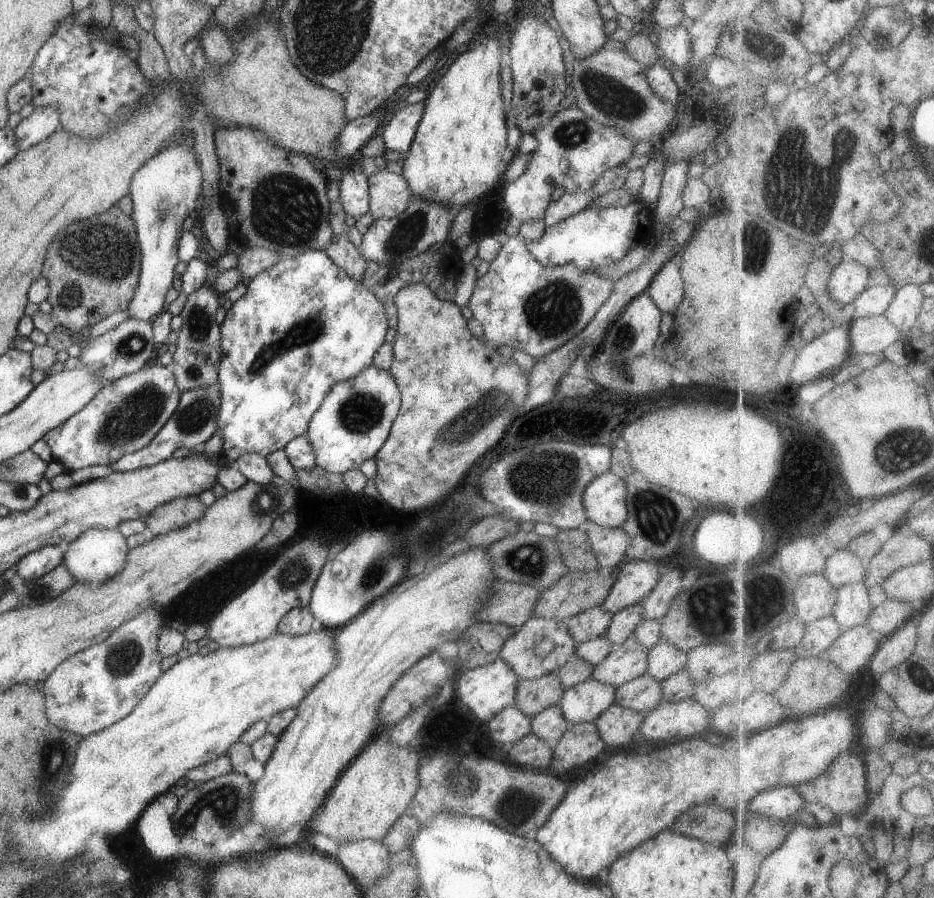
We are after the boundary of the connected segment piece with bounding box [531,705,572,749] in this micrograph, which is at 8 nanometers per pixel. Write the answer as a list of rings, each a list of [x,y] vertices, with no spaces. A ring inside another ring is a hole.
[[[560,705],[545,708],[542,712],[531,718],[532,733],[536,733],[553,749],[559,738],[572,724],[565,719]]]

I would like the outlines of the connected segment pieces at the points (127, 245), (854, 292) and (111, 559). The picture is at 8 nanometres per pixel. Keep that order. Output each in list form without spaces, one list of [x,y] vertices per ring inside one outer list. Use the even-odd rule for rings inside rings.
[[[116,206],[96,220],[70,224],[48,248],[42,277],[48,281],[48,302],[57,326],[69,334],[85,334],[102,319],[129,307],[141,269],[135,222]]]
[[[854,258],[844,260],[832,273],[829,291],[839,303],[852,308],[855,300],[873,284],[870,268]]]
[[[95,528],[83,532],[73,543],[70,543],[63,560],[75,578],[75,584],[99,585],[124,568],[128,551],[126,537],[122,536],[118,529]]]

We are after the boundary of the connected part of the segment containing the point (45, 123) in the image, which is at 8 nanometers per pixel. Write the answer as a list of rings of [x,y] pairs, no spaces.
[[[35,107],[33,113],[13,129],[18,150],[25,151],[42,142],[60,126],[59,111],[55,107]]]

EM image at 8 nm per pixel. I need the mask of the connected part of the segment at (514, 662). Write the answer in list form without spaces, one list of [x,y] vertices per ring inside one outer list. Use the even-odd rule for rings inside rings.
[[[532,617],[503,642],[501,656],[519,679],[537,679],[557,672],[572,656],[576,655],[577,642],[568,630],[566,620]]]

